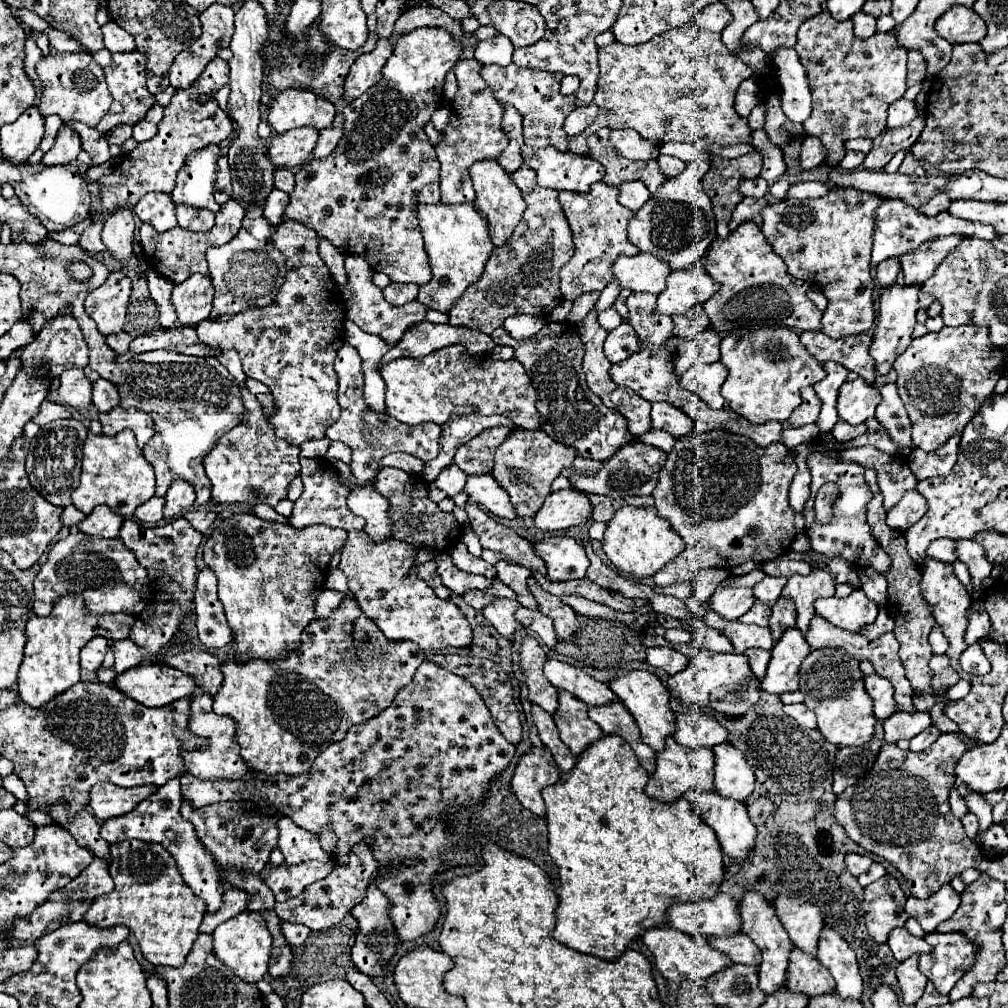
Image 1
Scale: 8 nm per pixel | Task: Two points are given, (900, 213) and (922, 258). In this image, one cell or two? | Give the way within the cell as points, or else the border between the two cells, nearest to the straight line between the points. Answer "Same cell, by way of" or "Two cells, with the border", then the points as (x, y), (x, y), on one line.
Two cells, with the border (899, 258), (902, 254), (910, 253), (912, 250), (918, 249), (924, 242), (930, 241), (934, 238), (951, 236), (954, 234), (964, 235), (967, 237)

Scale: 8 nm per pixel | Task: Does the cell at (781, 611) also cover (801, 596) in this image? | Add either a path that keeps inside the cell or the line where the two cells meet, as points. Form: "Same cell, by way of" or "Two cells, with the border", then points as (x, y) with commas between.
Two cells, with the border (781, 597), (788, 598), (788, 600), (794, 602), (795, 609), (797, 610), (796, 627)

